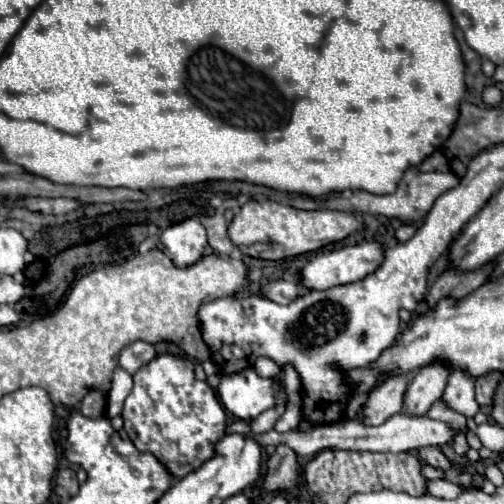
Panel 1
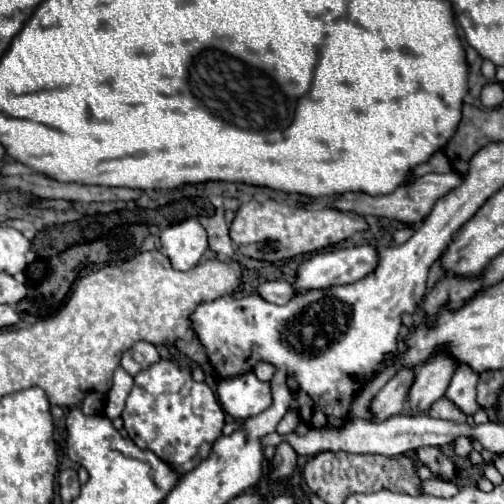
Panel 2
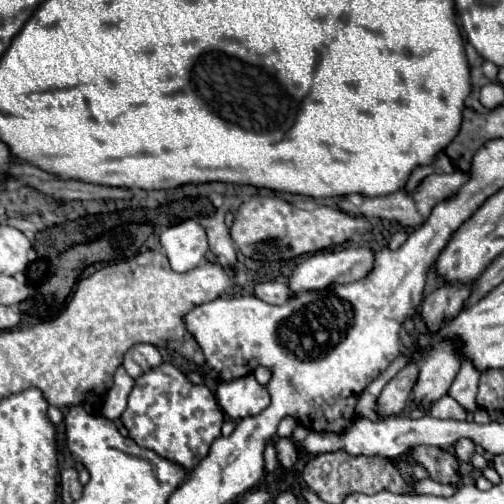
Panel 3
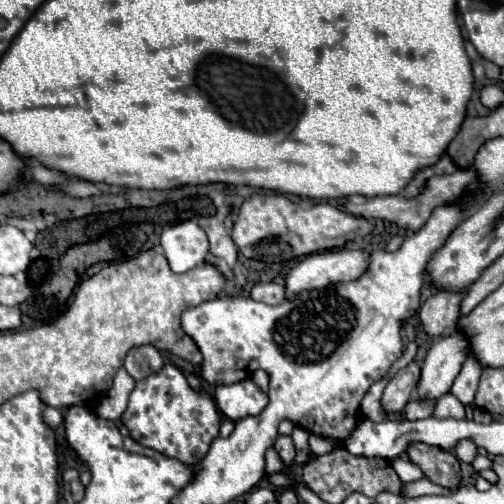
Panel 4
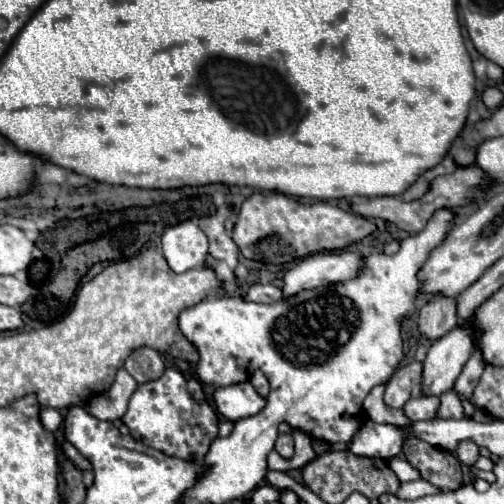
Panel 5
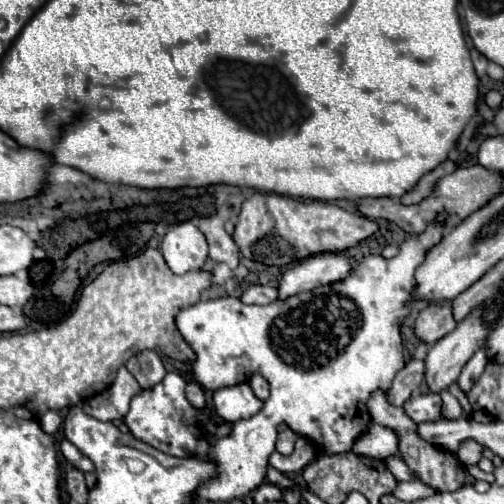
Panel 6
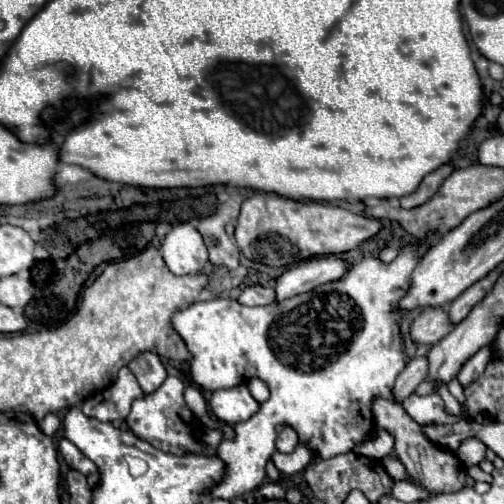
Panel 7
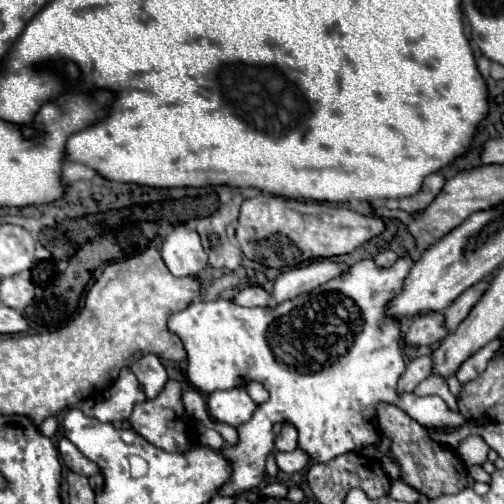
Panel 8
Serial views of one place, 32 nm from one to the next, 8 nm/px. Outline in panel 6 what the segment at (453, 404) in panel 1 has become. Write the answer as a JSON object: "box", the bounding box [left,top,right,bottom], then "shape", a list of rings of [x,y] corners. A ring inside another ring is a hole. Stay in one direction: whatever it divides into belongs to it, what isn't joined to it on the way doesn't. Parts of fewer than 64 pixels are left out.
{"box":[458,348,488,392],"shape":[[[480,348],[462,368],[460,376],[458,376],[458,384],[464,392],[468,392],[472,388],[472,384],[480,378],[480,374],[484,372],[484,366],[488,364],[488,354],[484,352],[484,348]]]}

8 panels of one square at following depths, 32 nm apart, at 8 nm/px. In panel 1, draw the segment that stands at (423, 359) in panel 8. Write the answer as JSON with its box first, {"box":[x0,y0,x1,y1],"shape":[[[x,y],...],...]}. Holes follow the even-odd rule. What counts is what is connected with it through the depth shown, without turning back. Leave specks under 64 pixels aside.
{"box":[362,374,410,426],"shape":[[[398,374],[398,376],[388,378],[378,390],[374,390],[362,410],[364,424],[378,426],[378,424],[386,422],[390,416],[402,412],[404,410],[404,392],[406,392],[408,384],[410,384],[410,376]]]}

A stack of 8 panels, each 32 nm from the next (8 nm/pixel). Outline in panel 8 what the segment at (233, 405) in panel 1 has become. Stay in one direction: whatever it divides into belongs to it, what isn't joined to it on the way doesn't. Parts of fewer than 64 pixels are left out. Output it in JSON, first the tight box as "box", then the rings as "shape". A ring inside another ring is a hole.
{"box":[206,386,256,428],"shape":[[[244,386],[212,392],[208,396],[206,406],[214,420],[224,422],[234,428],[238,428],[240,424],[246,424],[256,410],[256,404],[252,402]]]}

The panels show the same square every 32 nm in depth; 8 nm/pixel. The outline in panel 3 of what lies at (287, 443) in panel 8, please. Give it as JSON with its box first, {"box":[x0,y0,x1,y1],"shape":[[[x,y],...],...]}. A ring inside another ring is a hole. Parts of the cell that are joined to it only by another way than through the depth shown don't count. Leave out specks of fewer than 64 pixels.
{"box":[276,438,298,470],"shape":[[[278,438],[276,442],[276,452],[278,452],[278,460],[282,464],[284,470],[290,470],[298,458],[298,452],[296,452],[296,446],[290,438]]]}

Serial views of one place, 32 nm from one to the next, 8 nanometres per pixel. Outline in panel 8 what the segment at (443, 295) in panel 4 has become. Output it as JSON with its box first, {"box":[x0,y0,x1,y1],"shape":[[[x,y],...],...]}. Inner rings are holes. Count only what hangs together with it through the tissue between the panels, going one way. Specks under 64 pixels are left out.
{"box":[404,312,448,346],"shape":[[[426,312],[426,314],[414,318],[414,322],[410,324],[410,328],[404,336],[406,344],[410,344],[410,346],[430,346],[432,342],[442,340],[448,334],[448,330],[442,322],[444,322],[444,318],[442,318],[440,312]]]}

